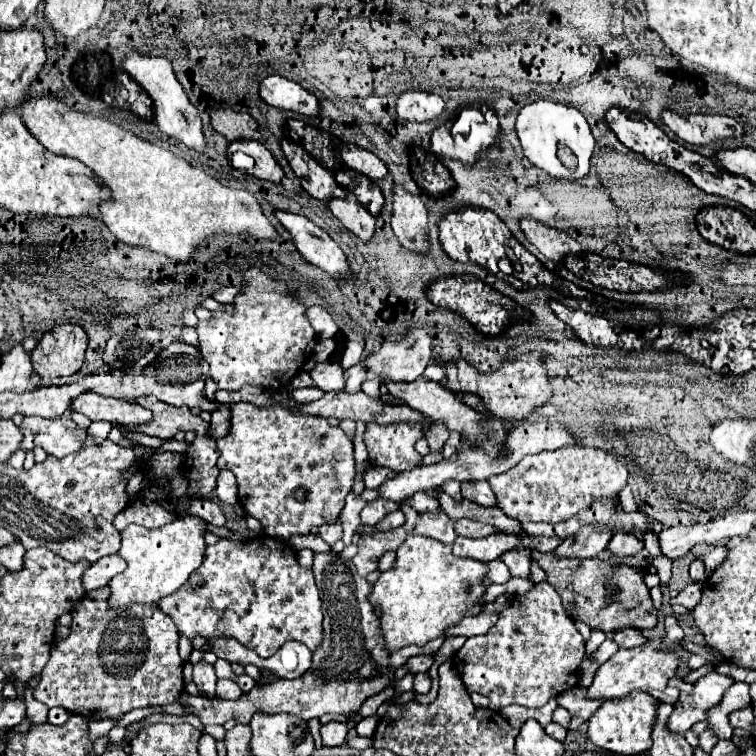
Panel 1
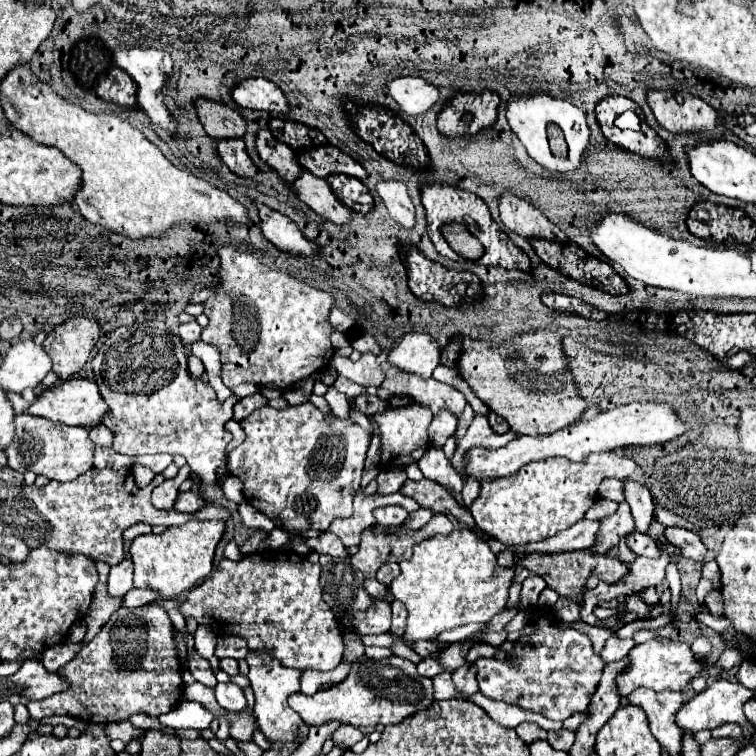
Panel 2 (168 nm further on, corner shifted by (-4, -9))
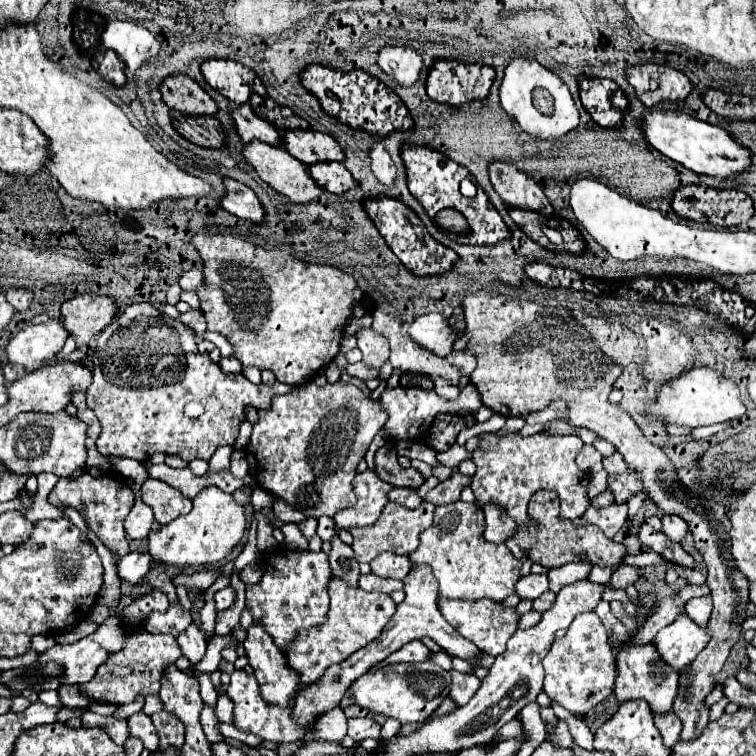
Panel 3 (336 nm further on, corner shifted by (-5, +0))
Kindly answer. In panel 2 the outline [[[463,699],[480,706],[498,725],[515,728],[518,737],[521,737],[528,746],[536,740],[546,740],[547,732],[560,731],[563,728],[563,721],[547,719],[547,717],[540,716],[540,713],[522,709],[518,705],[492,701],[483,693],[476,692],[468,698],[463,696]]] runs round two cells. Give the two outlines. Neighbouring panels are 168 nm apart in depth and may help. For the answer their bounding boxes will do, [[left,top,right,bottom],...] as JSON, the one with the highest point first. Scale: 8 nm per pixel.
[[463,692,563,732],[515,723,547,746]]

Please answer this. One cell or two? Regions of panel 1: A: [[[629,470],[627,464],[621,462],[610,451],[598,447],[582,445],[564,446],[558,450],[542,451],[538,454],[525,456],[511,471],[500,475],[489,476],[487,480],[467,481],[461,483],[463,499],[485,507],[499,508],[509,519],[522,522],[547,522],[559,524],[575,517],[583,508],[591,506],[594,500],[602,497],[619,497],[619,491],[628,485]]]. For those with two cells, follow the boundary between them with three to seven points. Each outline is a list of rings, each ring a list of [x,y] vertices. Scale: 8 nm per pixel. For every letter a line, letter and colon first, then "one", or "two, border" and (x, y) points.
A: two, border (487, 480), (491, 492), (495, 496), (495, 506)

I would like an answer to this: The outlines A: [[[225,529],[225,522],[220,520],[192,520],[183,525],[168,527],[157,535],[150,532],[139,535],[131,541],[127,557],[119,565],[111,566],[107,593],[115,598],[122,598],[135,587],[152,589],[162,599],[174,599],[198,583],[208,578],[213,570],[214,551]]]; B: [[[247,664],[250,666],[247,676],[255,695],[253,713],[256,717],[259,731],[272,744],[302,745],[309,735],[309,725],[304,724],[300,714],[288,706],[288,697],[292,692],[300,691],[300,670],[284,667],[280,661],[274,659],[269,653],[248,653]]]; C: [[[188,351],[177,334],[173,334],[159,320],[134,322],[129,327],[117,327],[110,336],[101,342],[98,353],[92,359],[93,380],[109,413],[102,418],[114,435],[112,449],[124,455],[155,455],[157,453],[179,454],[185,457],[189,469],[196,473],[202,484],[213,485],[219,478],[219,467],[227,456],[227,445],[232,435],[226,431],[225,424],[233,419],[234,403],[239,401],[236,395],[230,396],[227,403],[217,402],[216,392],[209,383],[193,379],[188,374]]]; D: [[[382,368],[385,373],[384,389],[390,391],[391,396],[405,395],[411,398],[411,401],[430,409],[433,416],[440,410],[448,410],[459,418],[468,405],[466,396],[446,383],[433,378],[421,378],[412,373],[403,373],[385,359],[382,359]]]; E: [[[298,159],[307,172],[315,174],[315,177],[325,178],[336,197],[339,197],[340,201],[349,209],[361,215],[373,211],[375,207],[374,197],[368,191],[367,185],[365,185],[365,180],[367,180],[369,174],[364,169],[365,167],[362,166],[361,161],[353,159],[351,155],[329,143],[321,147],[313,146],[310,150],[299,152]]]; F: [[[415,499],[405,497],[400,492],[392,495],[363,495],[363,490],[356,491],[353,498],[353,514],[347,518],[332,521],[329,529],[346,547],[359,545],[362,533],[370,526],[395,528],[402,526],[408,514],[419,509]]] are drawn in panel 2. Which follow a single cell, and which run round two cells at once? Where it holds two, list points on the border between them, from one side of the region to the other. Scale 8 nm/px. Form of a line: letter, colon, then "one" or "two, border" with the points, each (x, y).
A: two, border (127, 555), (133, 565), (133, 586)
B: one
C: one
D: one
E: two, border (324, 177), (330, 173), (342, 173), (354, 176), (364, 182)
F: two, border (409, 513), (398, 505), (382, 505), (372, 513), (374, 524)

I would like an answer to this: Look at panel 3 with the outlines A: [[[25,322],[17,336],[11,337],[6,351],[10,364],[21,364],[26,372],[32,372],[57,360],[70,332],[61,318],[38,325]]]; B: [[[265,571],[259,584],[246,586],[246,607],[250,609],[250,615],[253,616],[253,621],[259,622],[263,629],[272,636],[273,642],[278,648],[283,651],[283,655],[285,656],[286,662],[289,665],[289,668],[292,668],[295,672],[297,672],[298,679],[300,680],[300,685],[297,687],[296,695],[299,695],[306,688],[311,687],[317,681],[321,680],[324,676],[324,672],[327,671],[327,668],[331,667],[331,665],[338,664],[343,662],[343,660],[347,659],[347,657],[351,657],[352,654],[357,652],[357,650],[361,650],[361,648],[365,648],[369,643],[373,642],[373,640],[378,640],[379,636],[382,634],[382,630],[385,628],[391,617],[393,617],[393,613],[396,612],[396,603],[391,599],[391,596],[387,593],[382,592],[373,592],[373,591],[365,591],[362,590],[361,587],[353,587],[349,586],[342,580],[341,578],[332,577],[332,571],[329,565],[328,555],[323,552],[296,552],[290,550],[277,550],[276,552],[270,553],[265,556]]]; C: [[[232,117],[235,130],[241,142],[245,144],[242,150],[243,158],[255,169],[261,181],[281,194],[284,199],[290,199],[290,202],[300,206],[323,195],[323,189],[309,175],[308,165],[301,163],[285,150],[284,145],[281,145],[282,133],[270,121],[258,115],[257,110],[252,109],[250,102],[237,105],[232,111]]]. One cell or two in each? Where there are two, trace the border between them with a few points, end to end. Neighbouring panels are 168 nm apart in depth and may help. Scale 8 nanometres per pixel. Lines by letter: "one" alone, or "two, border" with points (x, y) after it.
A: one
B: two, border (331, 576), (327, 585), (329, 602), (324, 621), (319, 625), (301, 627), (283, 650)
C: two, border (245, 144), (250, 140), (259, 139), (266, 143), (280, 145)

